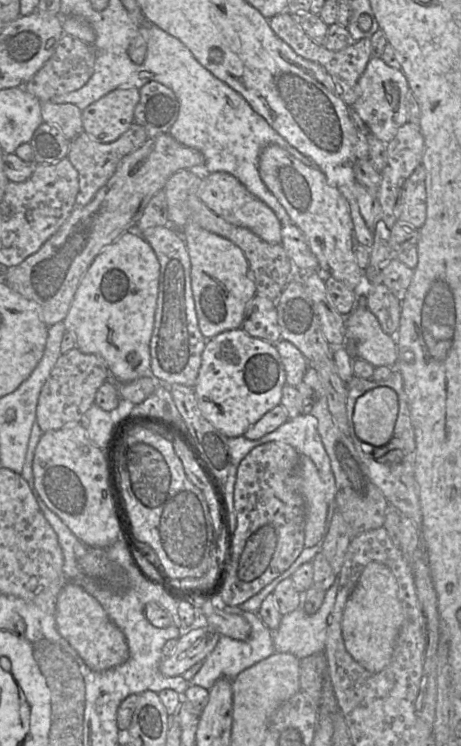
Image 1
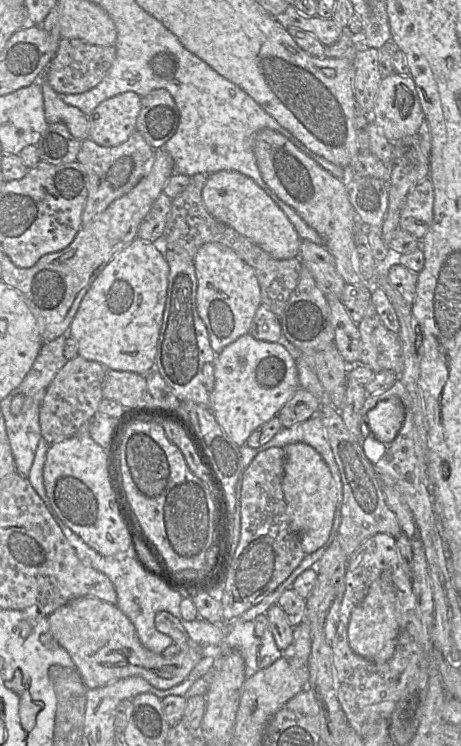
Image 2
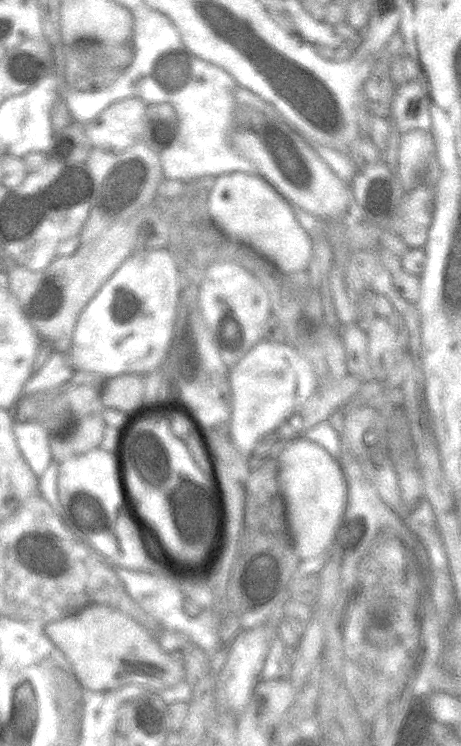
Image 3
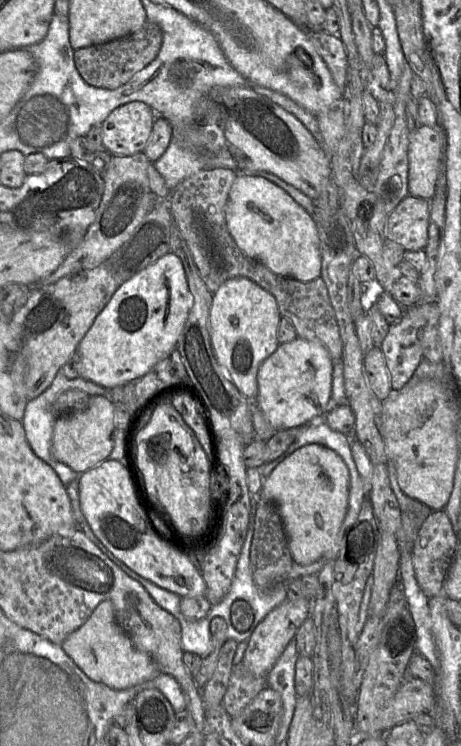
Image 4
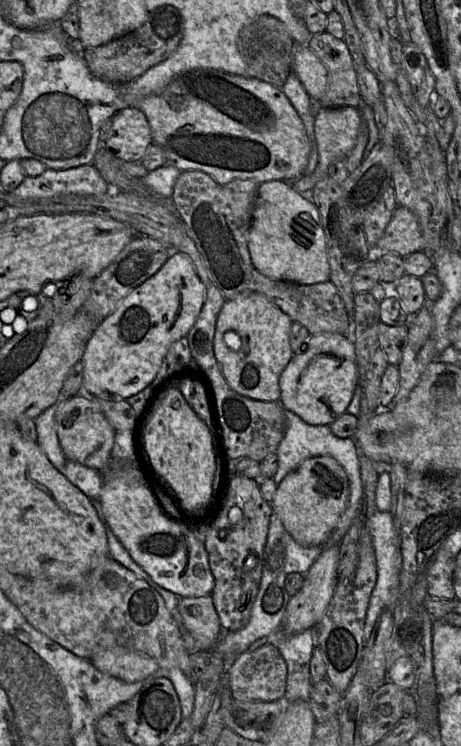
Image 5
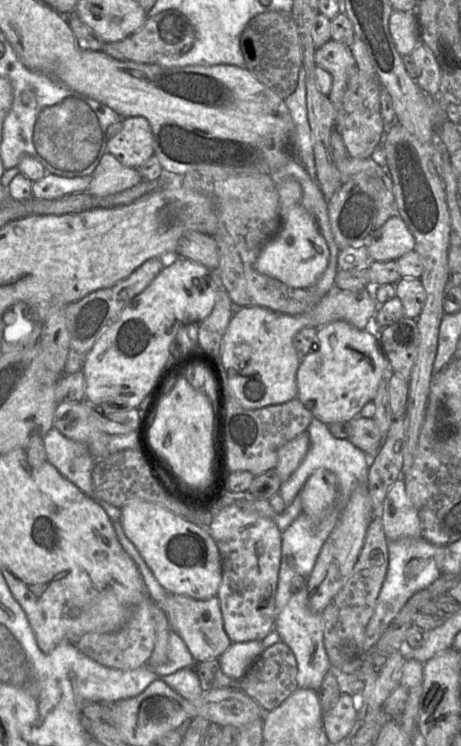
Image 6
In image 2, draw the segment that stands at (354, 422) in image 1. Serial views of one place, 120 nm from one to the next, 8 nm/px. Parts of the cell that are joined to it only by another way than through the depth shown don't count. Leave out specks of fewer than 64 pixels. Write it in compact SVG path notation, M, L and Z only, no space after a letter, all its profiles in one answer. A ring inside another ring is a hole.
M397 396L379 401L366 413L371 436L383 444L397 436L404 421L404 406Z

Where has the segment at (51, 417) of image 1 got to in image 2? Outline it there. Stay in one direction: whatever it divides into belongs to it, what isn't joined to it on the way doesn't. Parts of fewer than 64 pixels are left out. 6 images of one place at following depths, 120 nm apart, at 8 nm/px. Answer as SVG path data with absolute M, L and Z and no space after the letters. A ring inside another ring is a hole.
M76 356L67 360L64 367L49 385L39 409L42 437L50 444L74 436L84 423L89 423L98 412L103 399L103 381L107 369L99 362Z

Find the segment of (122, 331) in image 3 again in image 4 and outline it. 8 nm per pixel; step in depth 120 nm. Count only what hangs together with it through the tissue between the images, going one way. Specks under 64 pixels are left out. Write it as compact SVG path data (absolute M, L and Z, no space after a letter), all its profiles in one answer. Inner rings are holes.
M172 252L160 257L121 284L78 345L79 376L107 390L135 381L147 374L176 348L192 306L181 259Z

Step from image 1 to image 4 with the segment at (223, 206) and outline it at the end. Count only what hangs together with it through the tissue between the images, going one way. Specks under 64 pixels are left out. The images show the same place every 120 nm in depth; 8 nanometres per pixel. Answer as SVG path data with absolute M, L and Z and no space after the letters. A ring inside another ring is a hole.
M238 174L229 193L226 221L239 249L273 273L302 282L321 277L319 235L312 215L270 180Z

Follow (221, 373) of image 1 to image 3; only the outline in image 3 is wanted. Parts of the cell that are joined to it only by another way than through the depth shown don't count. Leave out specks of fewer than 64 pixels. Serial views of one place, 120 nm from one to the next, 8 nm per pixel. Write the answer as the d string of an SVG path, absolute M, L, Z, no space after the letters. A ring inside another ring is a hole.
M259 342L229 369L228 377L231 402L228 434L246 459L263 435L275 432L319 387L311 365L290 343Z

